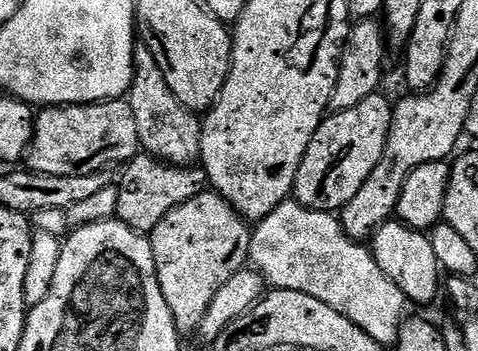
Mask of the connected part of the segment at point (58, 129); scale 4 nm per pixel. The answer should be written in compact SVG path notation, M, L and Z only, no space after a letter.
M126 99L104 100L102 104L47 106L36 115L35 133L25 164L32 172L54 176L93 174L110 169L110 164L126 165L140 155L137 121Z

